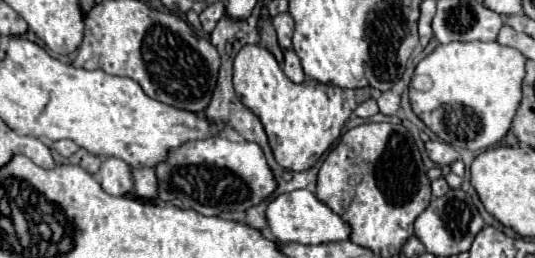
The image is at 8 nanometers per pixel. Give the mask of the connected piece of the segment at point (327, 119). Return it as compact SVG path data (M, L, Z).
M243 45L241 47L241 51L237 53L235 63L233 63L233 85L235 85L237 97L241 99L241 103L261 119L265 133L269 137L269 145L273 149L275 161L289 171L307 171L309 167L313 167L319 161L319 157L341 135L341 127L349 119L349 115L353 113L357 103L363 97L365 99L379 97L379 91L373 87L367 87L367 91L365 89L339 89L339 87L323 85L323 83L317 83L311 79L297 85L281 71L275 57L261 45Z

